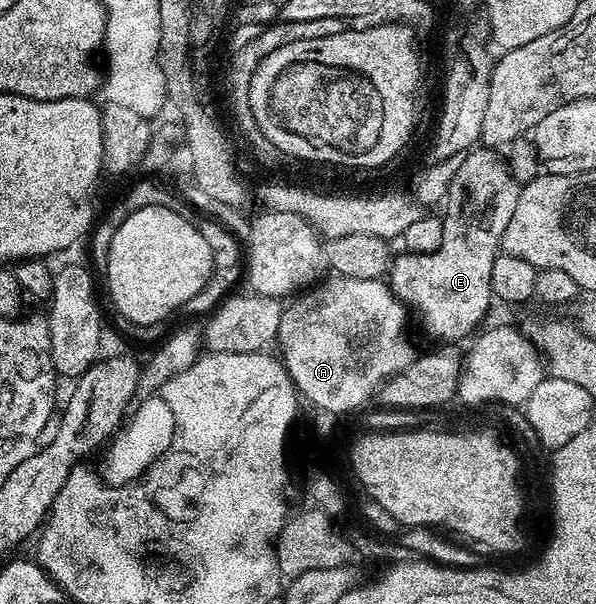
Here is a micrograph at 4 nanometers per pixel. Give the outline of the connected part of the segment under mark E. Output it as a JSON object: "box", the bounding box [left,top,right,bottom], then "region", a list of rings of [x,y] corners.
{"box":[389,146,520,342],"region":[[[486,146],[470,149],[462,157],[457,174],[451,179],[445,201],[447,216],[442,217],[443,241],[439,249],[427,255],[399,254],[392,259],[389,271],[391,290],[403,304],[412,309],[419,308],[428,332],[443,340],[439,342],[459,342],[455,340],[469,335],[479,323],[483,324],[488,319],[493,308],[489,276],[495,257],[501,252],[505,226],[509,226],[509,218],[513,218],[513,210],[517,210],[520,187],[507,169],[507,161],[496,149]]]}

